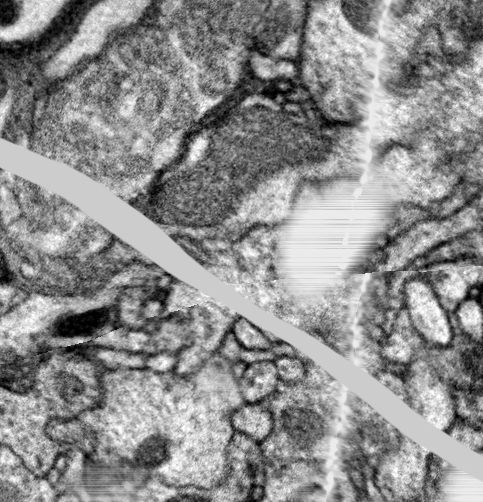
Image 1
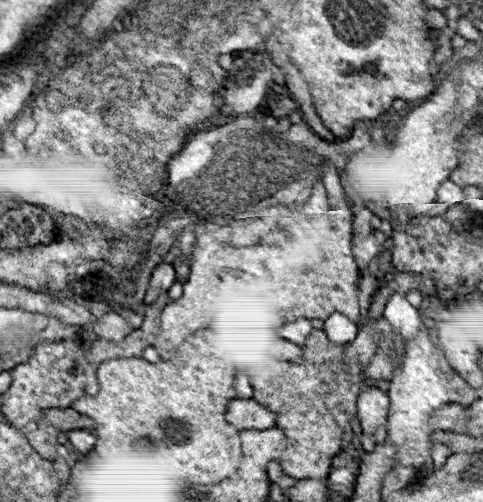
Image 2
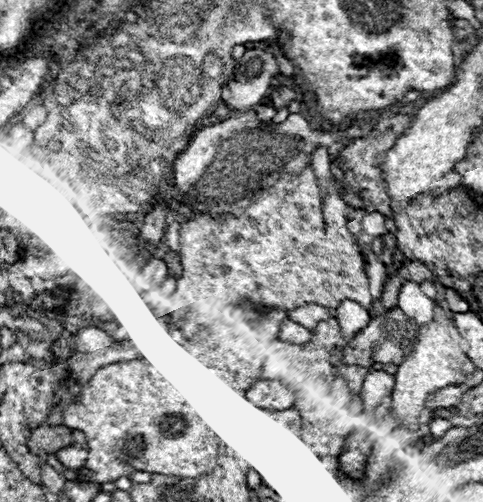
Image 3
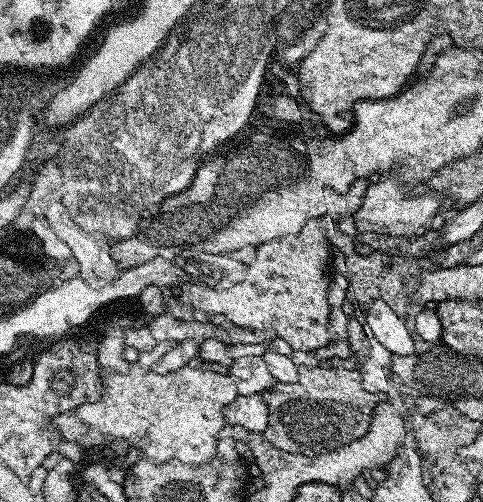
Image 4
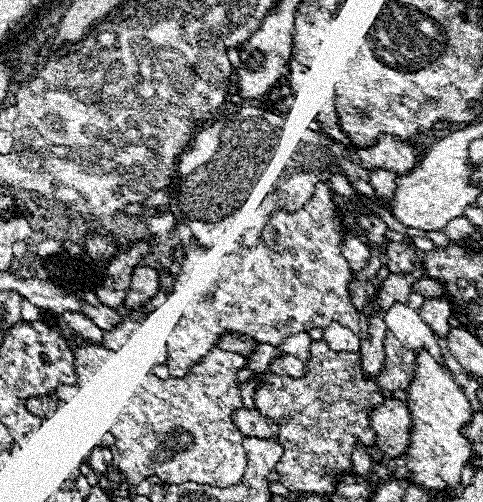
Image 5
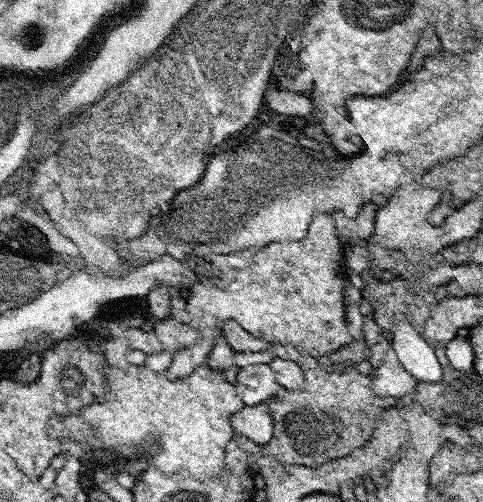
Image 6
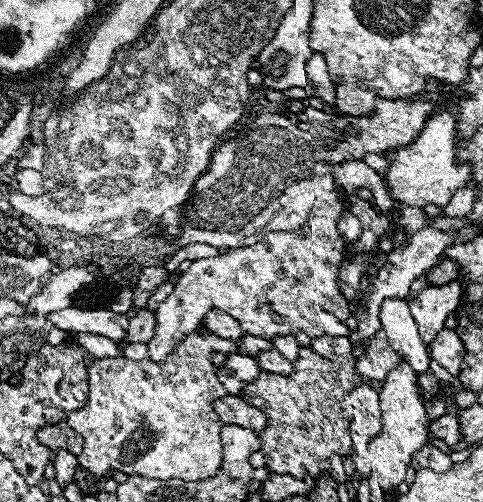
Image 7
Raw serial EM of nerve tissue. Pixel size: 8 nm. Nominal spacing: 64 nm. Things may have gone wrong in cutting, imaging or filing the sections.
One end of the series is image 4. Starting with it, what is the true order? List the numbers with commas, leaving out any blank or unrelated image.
4, 6, 1, 7, 5, 2, 3

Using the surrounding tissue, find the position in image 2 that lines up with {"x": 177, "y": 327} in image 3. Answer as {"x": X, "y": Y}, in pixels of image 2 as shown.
{"x": 149, "y": 343}

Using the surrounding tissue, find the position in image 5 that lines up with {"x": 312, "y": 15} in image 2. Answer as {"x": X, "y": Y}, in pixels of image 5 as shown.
{"x": 319, "y": 20}

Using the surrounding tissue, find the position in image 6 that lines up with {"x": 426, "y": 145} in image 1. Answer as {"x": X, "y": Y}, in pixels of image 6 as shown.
{"x": 416, "y": 150}

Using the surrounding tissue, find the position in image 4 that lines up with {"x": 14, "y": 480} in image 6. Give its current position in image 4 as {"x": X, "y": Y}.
{"x": 4, "y": 480}

